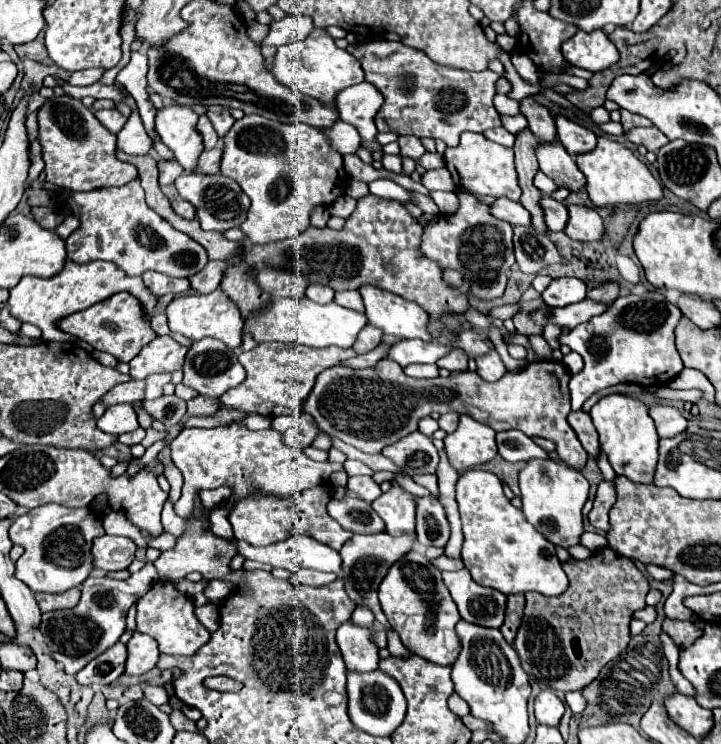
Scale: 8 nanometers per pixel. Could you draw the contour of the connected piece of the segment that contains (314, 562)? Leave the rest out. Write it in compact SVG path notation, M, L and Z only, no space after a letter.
M292 535L290 539L264 545L264 547L252 547L248 543L238 541L238 553L246 559L270 563L272 567L282 567L292 573L300 569L314 569L314 571L342 571L340 555L330 549L324 543L318 543L316 539L310 539L306 535Z

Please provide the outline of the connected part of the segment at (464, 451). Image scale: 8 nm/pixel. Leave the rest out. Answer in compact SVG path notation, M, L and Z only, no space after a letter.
M460 415L458 429L444 437L446 455L456 471L466 471L496 457L496 431L470 415Z

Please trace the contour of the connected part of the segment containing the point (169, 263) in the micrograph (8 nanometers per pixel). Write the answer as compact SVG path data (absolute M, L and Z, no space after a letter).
M138 177L122 187L102 187L102 189L92 189L92 191L70 191L70 189L62 189L62 191L66 193L66 199L62 201L64 207L80 219L80 227L66 239L66 251L68 251L70 261L74 263L90 263L96 259L112 261L128 277L138 277L144 271L158 271L170 277L192 277L204 269L208 261L206 251L200 247L200 243L190 239L186 233L176 231L170 223L166 223L158 213L154 213L146 205L144 191L140 187Z

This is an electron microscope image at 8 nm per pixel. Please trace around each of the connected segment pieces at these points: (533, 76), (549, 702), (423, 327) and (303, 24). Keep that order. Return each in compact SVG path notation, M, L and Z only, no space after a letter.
M514 53L514 55L512 55L512 65L516 67L518 75L520 75L524 81L528 81L528 83L532 83L532 85L538 85L540 73L538 73L536 65L532 63L532 59L528 59L526 55Z
M546 689L534 701L534 715L540 725L558 727L564 715L564 703L554 695L552 689Z
M372 285L360 287L368 323L384 335L400 339L432 341L428 333L428 313L414 301L406 301L394 293L382 291Z
M286 15L280 21L272 21L270 23L270 33L264 39L264 45L286 45L286 43L294 43L300 39L306 39L306 35L310 35L310 31L314 29L314 21L310 19L310 15Z

